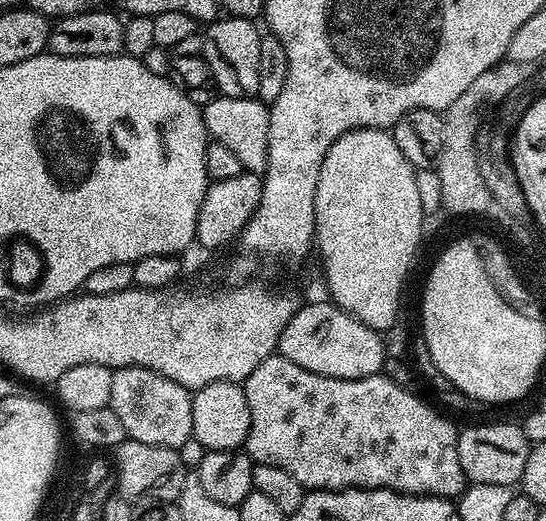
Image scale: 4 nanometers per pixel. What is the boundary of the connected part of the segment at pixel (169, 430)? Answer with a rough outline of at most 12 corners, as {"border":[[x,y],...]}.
{"border":[[120,367],[110,408],[127,436],[180,449],[192,395],[143,367]]}

